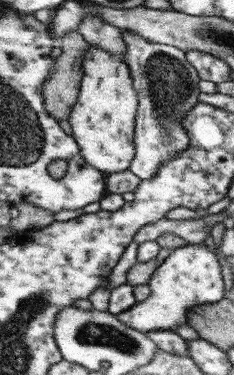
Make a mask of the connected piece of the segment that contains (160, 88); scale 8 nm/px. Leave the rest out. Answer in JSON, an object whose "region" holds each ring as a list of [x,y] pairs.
{"region":[[[123,32],[123,37],[128,49],[126,63],[130,66],[140,100],[136,122],[136,157],[130,169],[142,180],[147,180],[157,176],[164,162],[173,160],[190,147],[190,136],[183,120],[187,118],[187,113],[201,104],[201,77],[182,49],[149,42],[135,32]]]}

